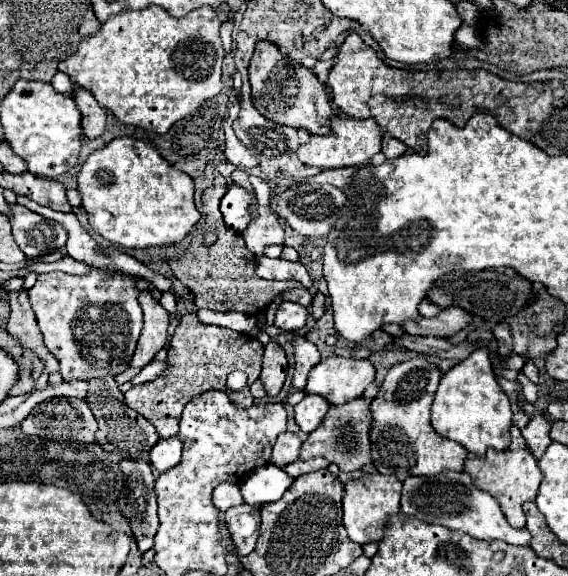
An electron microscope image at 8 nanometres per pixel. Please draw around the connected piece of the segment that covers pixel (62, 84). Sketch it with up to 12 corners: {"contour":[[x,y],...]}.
{"contour":[[56,72],[52,86],[62,94],[72,96],[72,82],[64,72]]}

